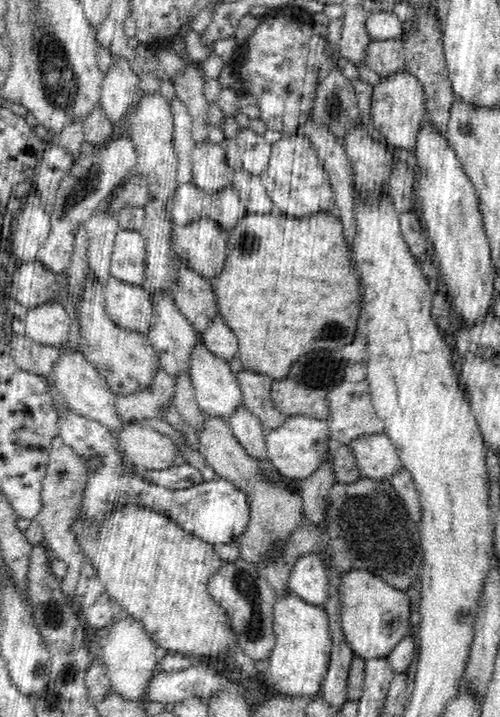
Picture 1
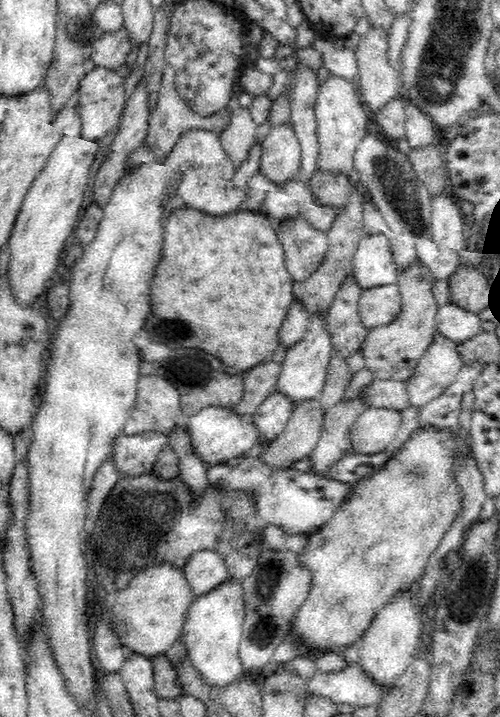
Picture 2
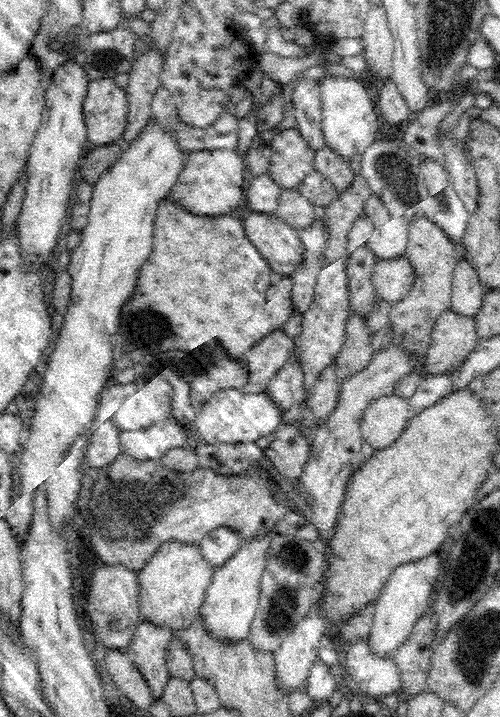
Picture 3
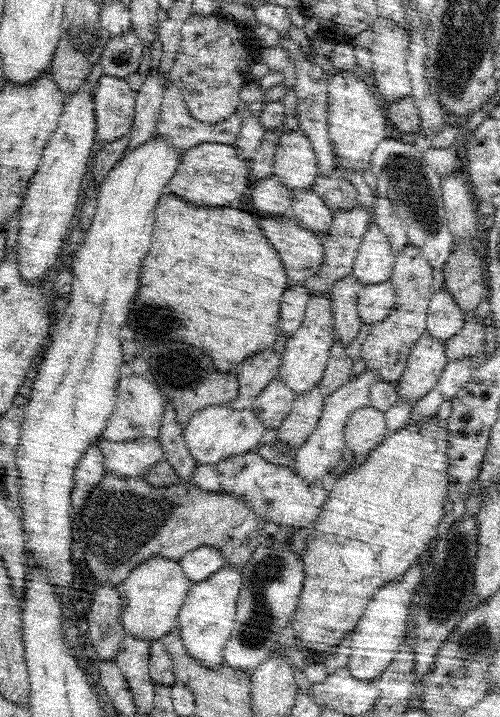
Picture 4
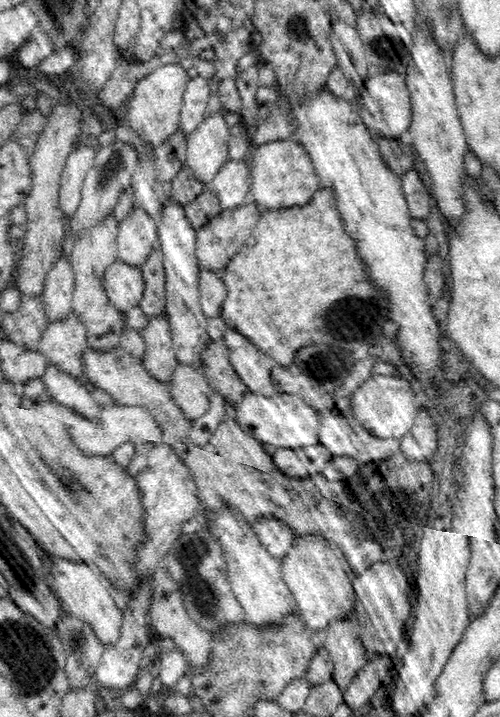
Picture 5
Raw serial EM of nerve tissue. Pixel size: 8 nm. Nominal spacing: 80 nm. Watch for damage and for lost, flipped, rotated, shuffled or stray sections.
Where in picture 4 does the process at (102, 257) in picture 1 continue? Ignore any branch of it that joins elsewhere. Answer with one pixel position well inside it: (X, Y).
(387, 218)

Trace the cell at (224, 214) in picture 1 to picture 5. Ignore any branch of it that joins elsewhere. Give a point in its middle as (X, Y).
(230, 180)

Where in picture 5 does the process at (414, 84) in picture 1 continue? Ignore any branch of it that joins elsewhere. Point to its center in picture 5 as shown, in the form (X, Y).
(384, 104)

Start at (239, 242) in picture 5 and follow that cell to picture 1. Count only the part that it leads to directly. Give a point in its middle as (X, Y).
(201, 246)

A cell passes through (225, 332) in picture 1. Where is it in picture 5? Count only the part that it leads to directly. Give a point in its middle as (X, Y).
(211, 290)

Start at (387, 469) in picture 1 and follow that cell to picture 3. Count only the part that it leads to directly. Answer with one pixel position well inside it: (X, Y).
(151, 444)

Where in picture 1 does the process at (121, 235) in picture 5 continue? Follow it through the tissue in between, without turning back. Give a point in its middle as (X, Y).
(126, 260)

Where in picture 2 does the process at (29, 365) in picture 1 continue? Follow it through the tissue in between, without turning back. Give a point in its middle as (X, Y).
(484, 348)

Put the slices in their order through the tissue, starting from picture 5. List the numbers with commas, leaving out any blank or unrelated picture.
5, 3, 4, 2, 1

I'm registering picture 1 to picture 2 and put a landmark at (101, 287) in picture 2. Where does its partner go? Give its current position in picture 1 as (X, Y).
(399, 288)

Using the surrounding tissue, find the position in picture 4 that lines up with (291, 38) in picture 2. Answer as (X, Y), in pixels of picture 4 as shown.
(296, 51)

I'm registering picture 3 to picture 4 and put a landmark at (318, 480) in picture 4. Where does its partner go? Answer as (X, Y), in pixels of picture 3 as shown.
(327, 478)

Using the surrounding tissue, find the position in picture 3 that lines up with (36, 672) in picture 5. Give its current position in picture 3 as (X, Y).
(467, 664)

